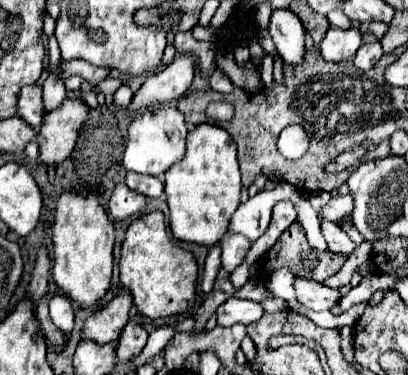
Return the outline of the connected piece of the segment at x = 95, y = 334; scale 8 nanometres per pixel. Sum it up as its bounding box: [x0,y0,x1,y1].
[83,290,133,344]

